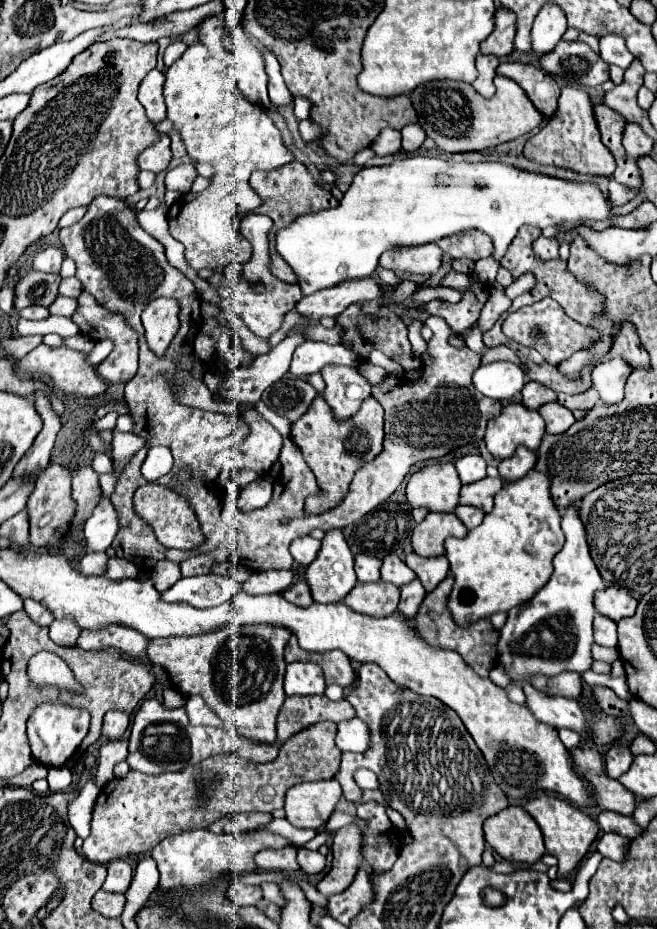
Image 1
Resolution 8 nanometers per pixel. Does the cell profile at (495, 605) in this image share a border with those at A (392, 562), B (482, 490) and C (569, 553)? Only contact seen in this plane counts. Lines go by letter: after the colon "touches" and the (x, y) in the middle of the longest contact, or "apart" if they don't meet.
A: apart
B: touches (493, 498)
C: touches (552, 563)

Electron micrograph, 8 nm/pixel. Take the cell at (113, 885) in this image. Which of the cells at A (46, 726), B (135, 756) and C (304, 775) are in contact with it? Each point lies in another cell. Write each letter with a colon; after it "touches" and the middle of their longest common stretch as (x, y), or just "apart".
A: apart
B: apart
C: touches (114, 860)

